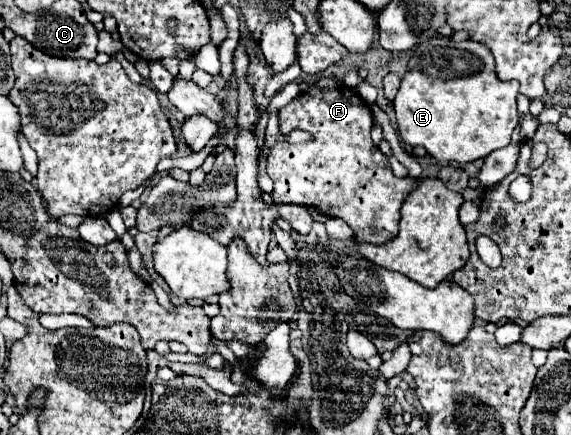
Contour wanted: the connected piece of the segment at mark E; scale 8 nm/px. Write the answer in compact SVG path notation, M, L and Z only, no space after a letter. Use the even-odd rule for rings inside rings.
M450 36L430 38L414 48L414 54L408 62L408 72L404 74L398 94L392 102L396 110L398 134L402 142L426 148L426 152L440 164L446 164L450 160L466 164L478 158L486 158L492 150L506 148L510 144L510 136L520 120L516 110L518 90L518 82L504 82L498 78L494 70L494 58L490 50L486 50L486 46L480 42L454 42Z

